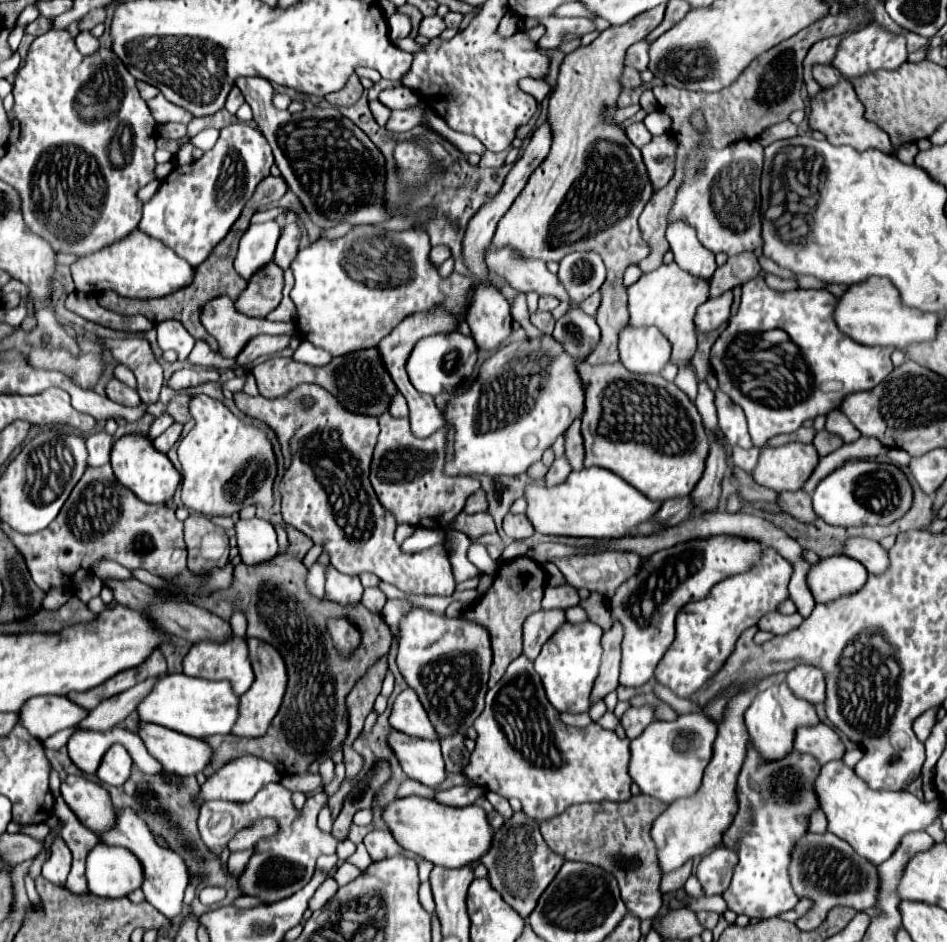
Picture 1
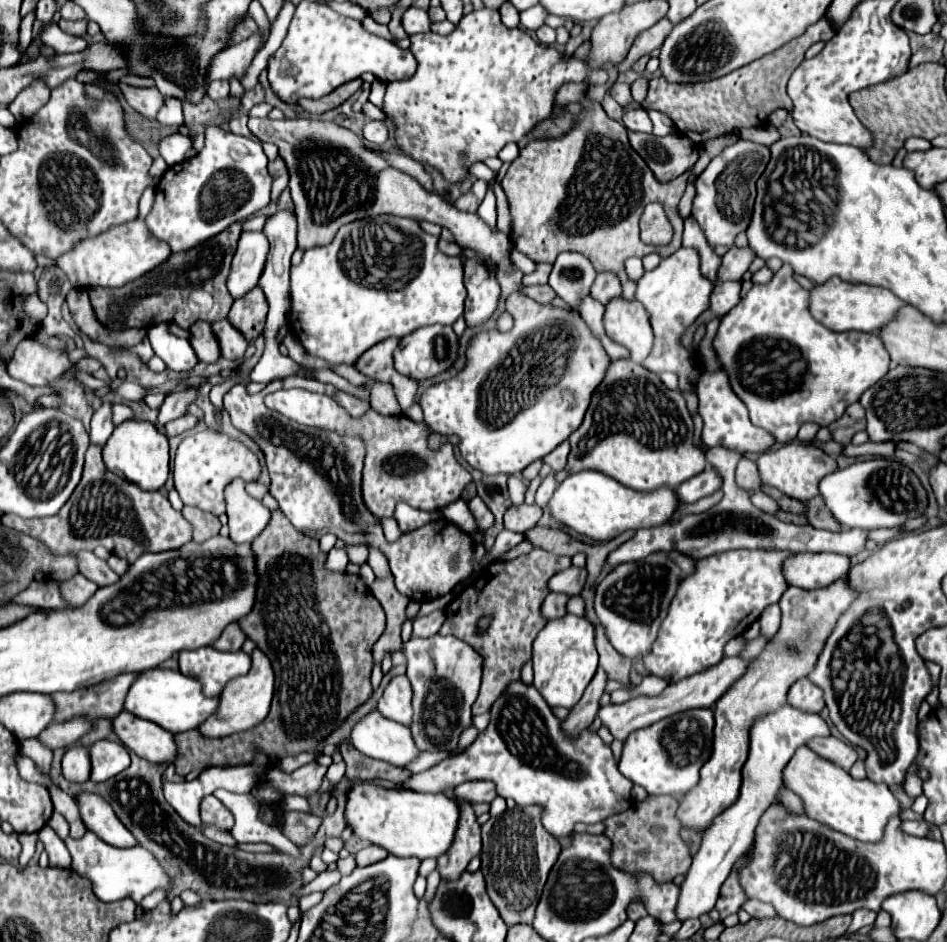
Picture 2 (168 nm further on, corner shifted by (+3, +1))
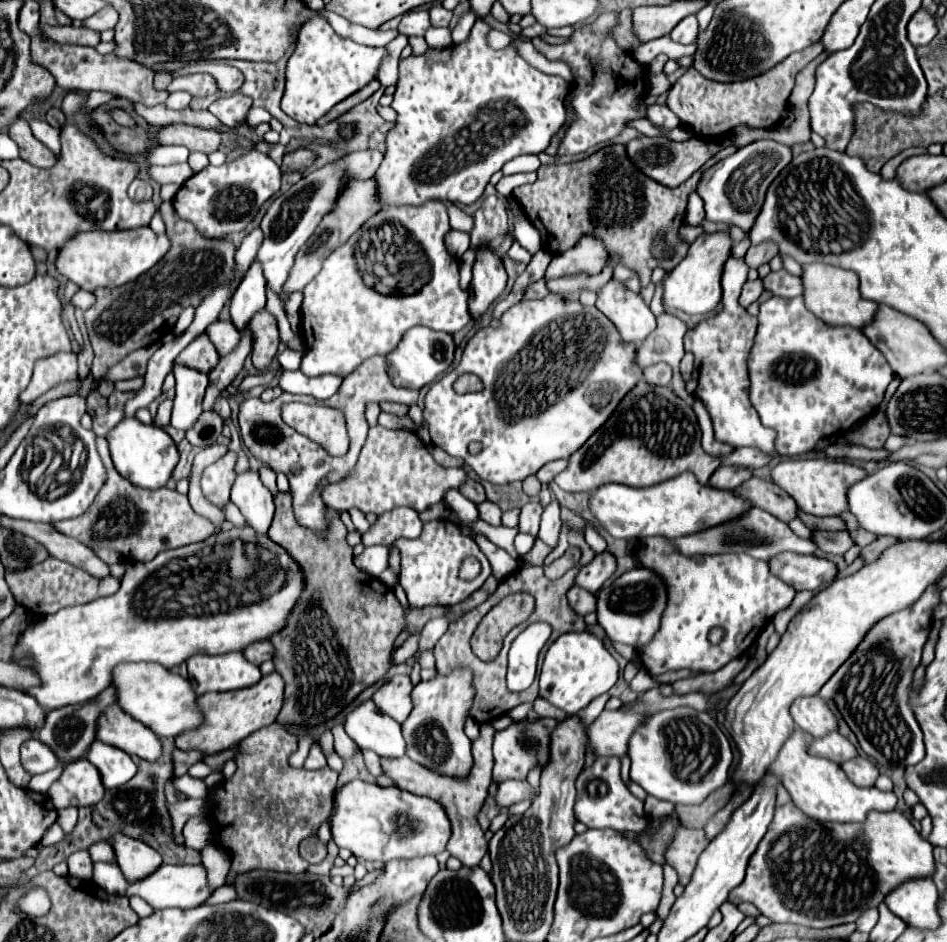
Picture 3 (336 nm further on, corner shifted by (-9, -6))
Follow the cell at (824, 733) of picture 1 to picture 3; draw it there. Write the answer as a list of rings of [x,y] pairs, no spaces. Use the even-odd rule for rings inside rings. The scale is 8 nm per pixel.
[[[857,756],[857,758],[853,758],[853,760],[841,762],[839,766],[841,766],[841,768],[845,770],[845,774],[847,774],[855,784],[859,784],[859,786],[873,786],[875,780],[877,780],[877,776],[879,776],[877,766],[875,766],[869,758],[865,758],[865,756]]]

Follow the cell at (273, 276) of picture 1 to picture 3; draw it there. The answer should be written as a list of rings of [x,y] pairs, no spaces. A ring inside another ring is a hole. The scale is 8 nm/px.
[[[261,308],[247,324],[247,332],[253,332],[253,364],[257,370],[263,370],[271,364],[277,354],[279,346],[279,328],[277,318],[267,310]]]

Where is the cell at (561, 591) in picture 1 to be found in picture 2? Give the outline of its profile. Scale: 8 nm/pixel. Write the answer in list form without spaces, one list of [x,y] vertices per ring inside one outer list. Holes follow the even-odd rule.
[[[571,565],[569,569],[555,573],[549,581],[549,587],[551,587],[551,591],[579,595],[583,591],[585,581],[587,581],[587,569],[579,569],[579,567]]]

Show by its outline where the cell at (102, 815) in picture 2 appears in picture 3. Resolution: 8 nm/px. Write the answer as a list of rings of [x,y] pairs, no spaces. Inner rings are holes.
[[[121,832],[113,836],[113,850],[115,850],[115,860],[125,872],[127,880],[141,880],[149,876],[149,872],[161,866],[161,856],[157,850]]]

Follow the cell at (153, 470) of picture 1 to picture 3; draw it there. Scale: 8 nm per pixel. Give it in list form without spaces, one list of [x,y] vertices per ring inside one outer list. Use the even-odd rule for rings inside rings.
[[[123,418],[107,436],[111,458],[117,468],[117,472],[127,478],[131,484],[147,488],[147,490],[159,490],[165,488],[171,480],[171,474],[179,462],[179,450],[173,442],[173,438],[159,426],[145,426],[137,418]]]

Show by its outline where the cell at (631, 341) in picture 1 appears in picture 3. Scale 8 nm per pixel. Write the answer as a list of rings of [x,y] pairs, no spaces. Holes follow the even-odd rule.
[[[609,280],[597,296],[595,306],[617,326],[625,342],[641,346],[653,328],[657,328],[657,318],[643,302],[641,294],[627,290],[621,282]]]

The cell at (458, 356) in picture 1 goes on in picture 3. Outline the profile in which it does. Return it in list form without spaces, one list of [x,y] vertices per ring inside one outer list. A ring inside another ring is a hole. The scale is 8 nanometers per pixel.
[[[417,326],[411,328],[403,336],[399,346],[387,354],[387,374],[395,386],[419,390],[425,384],[431,384],[439,374],[447,372],[447,368],[453,364],[453,354],[455,354],[455,342],[451,334]]]

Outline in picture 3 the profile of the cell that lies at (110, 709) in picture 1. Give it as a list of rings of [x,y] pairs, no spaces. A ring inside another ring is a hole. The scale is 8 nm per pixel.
[[[29,738],[27,742],[21,744],[21,762],[25,770],[31,774],[41,774],[61,764],[59,756],[37,738]]]

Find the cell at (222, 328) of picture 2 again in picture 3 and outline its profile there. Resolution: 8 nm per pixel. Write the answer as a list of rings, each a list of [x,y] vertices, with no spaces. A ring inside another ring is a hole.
[[[217,322],[217,324],[209,324],[207,334],[213,342],[213,346],[217,348],[219,356],[227,356],[229,352],[233,352],[233,348],[237,348],[241,334],[237,332],[237,328],[233,328],[231,322]]]

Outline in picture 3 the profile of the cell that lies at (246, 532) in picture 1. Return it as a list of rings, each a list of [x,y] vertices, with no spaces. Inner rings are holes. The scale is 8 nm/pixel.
[[[247,470],[237,476],[231,488],[231,502],[241,510],[247,526],[251,526],[257,534],[269,530],[275,514],[275,504],[271,492],[263,486],[257,472]]]

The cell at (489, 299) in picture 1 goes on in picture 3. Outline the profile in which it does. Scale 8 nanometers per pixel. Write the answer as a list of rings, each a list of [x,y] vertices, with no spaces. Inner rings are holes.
[[[485,246],[479,248],[477,262],[473,266],[473,280],[471,280],[471,298],[469,298],[469,312],[477,320],[481,318],[489,306],[503,294],[507,286],[507,272],[503,262],[491,254]]]

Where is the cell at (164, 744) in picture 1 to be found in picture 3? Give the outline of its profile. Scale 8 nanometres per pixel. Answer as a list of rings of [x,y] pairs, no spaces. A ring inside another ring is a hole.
[[[109,708],[99,718],[97,740],[121,748],[131,756],[139,756],[147,762],[157,762],[163,754],[163,744],[159,736],[121,708]]]

